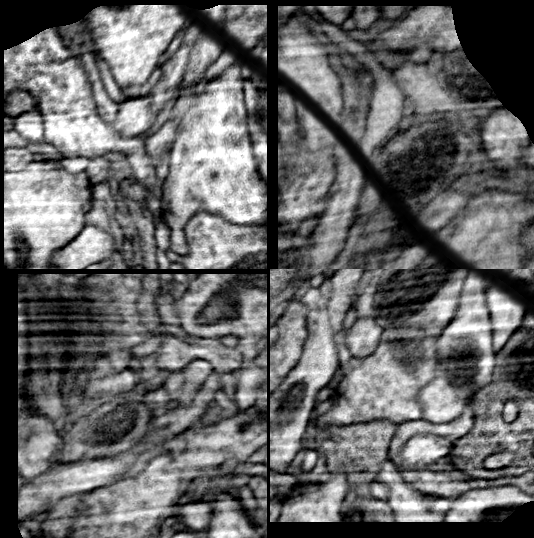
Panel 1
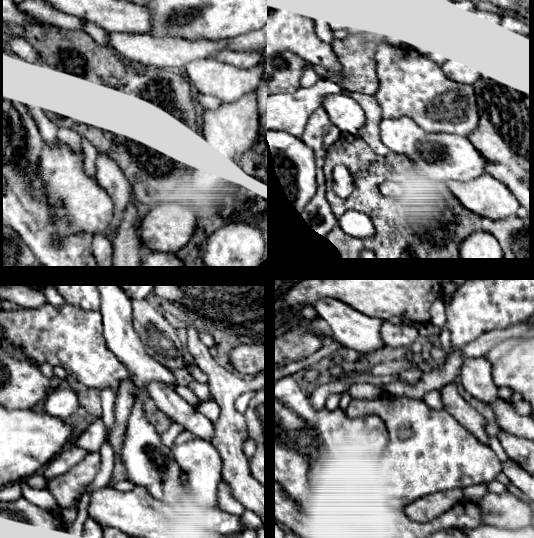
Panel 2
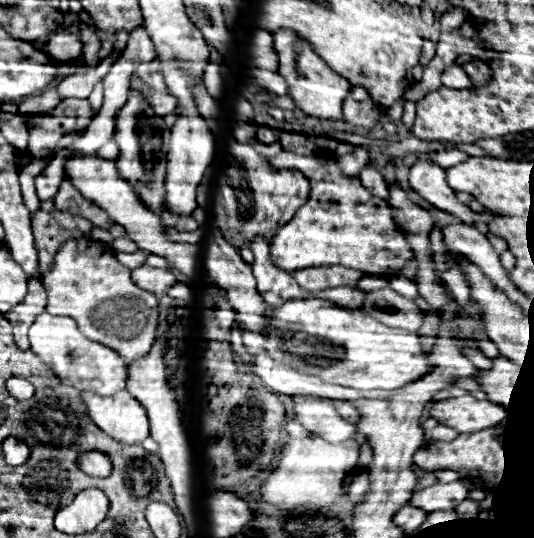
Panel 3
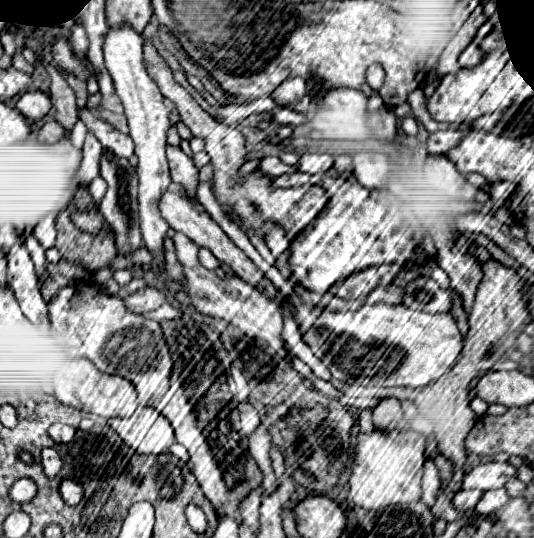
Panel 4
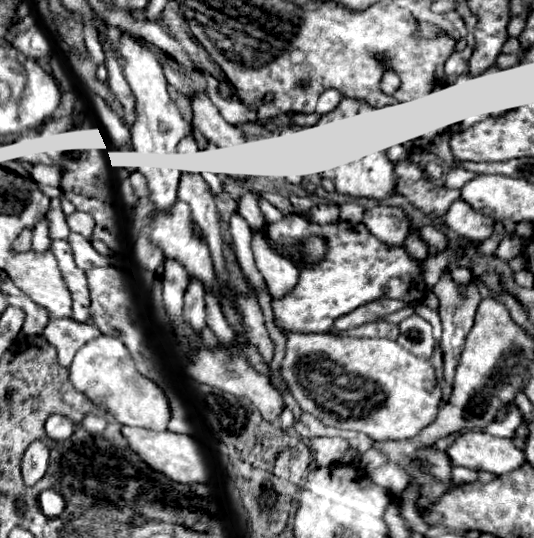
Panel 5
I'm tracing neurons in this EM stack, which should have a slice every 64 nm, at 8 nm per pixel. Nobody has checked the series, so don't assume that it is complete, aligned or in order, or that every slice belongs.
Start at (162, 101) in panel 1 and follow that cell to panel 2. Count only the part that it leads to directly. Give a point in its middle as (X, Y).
(505, 414)

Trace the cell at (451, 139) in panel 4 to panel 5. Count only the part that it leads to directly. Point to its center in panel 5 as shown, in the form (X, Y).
(458, 177)

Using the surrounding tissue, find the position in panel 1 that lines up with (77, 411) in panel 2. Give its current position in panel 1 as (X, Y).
(208, 502)

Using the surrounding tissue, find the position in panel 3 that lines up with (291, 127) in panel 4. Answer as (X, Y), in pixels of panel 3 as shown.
(264, 96)

